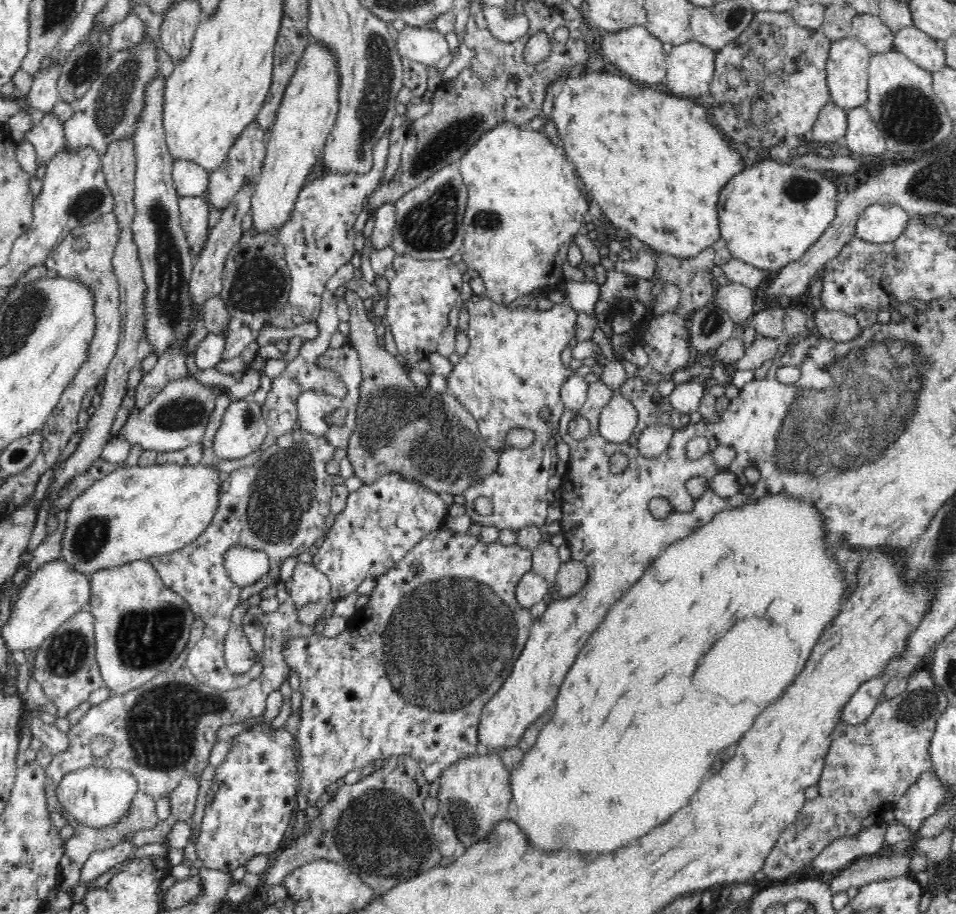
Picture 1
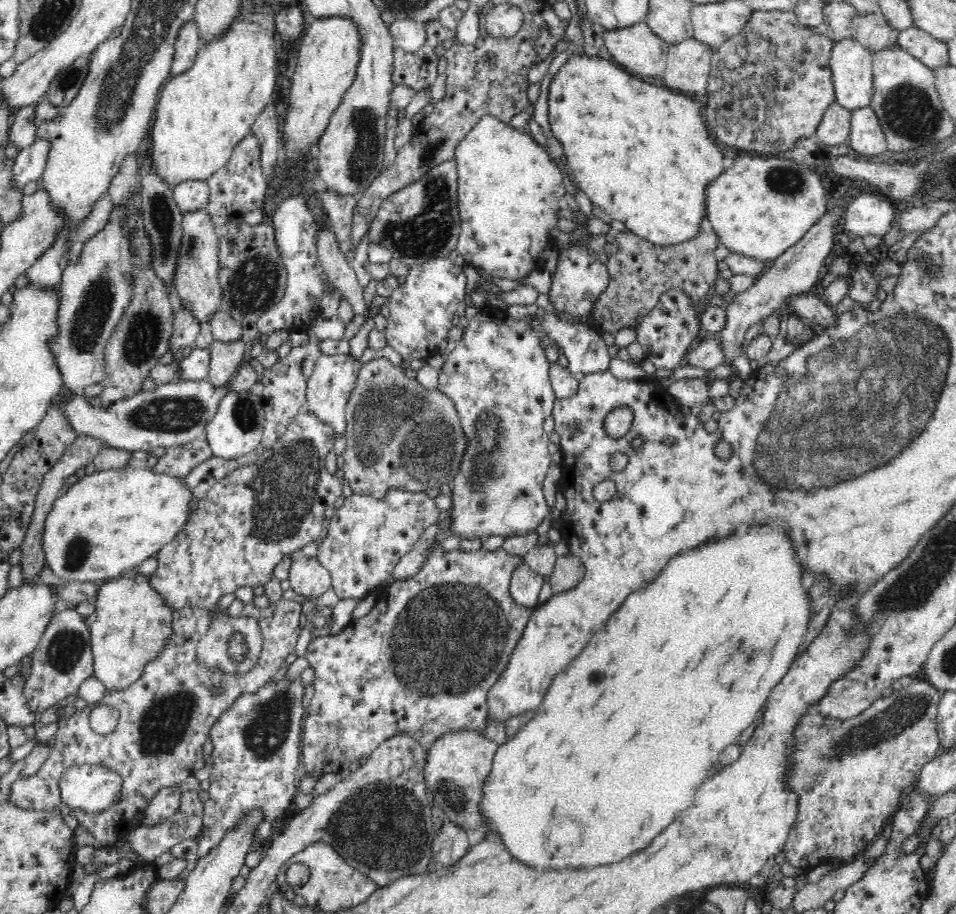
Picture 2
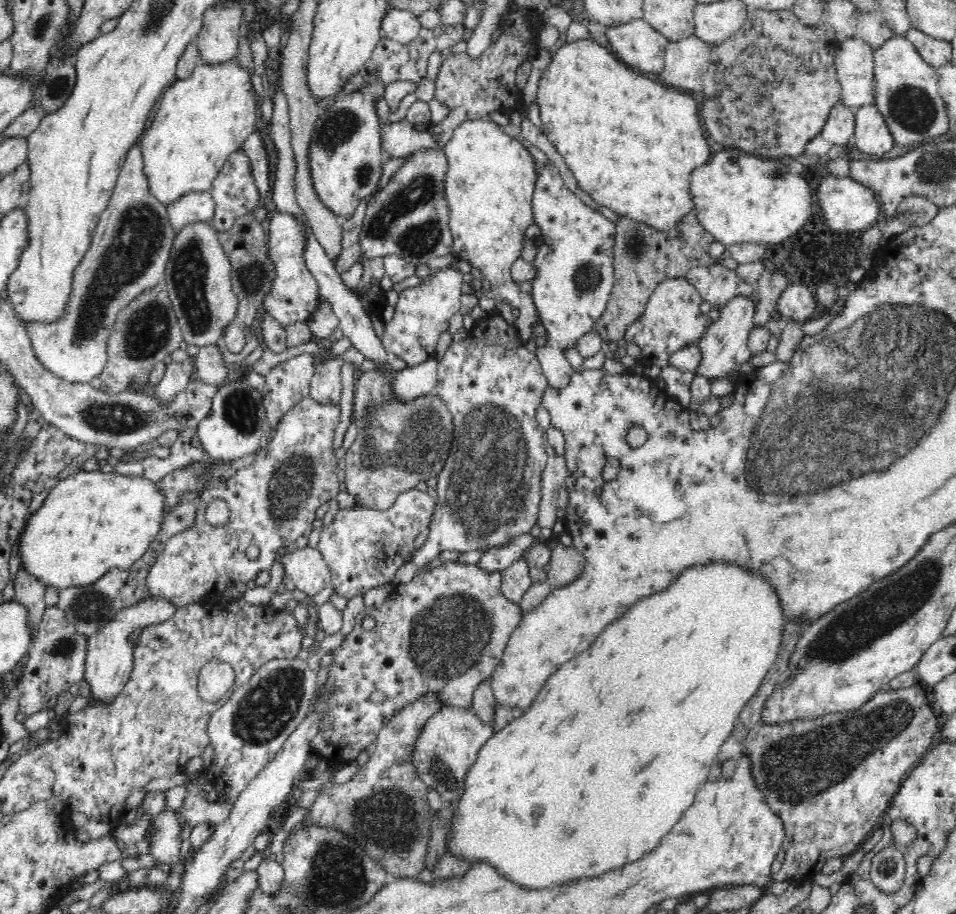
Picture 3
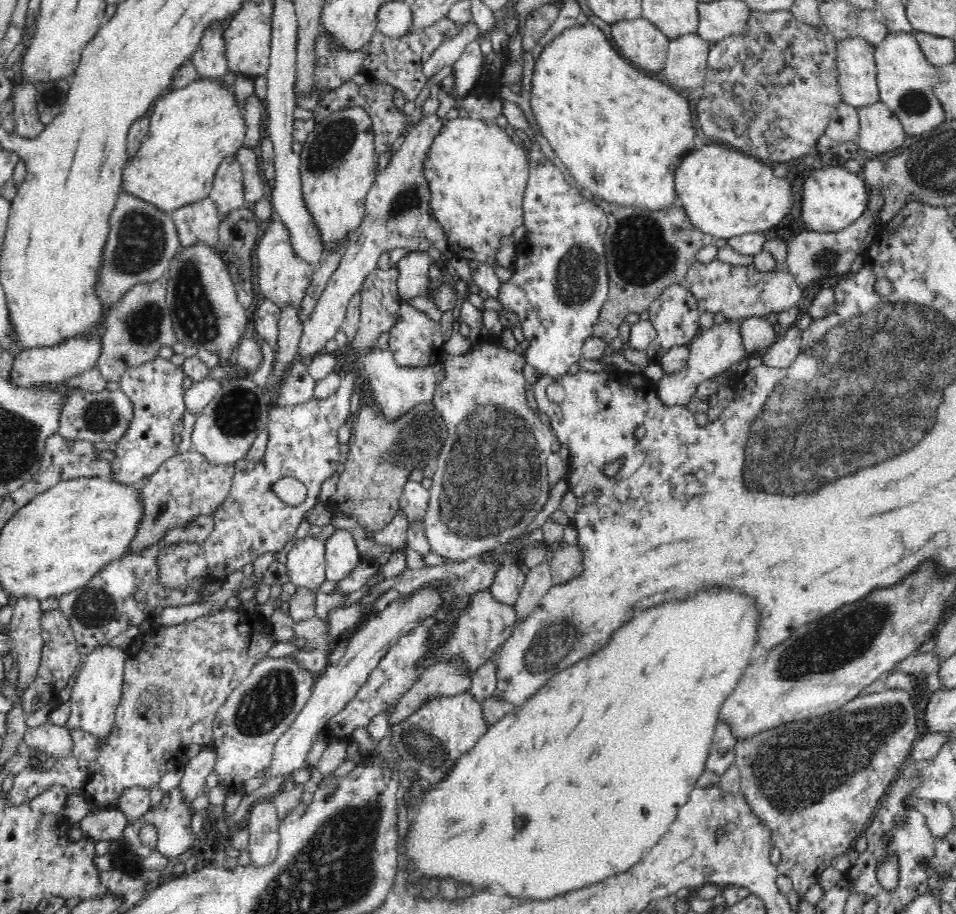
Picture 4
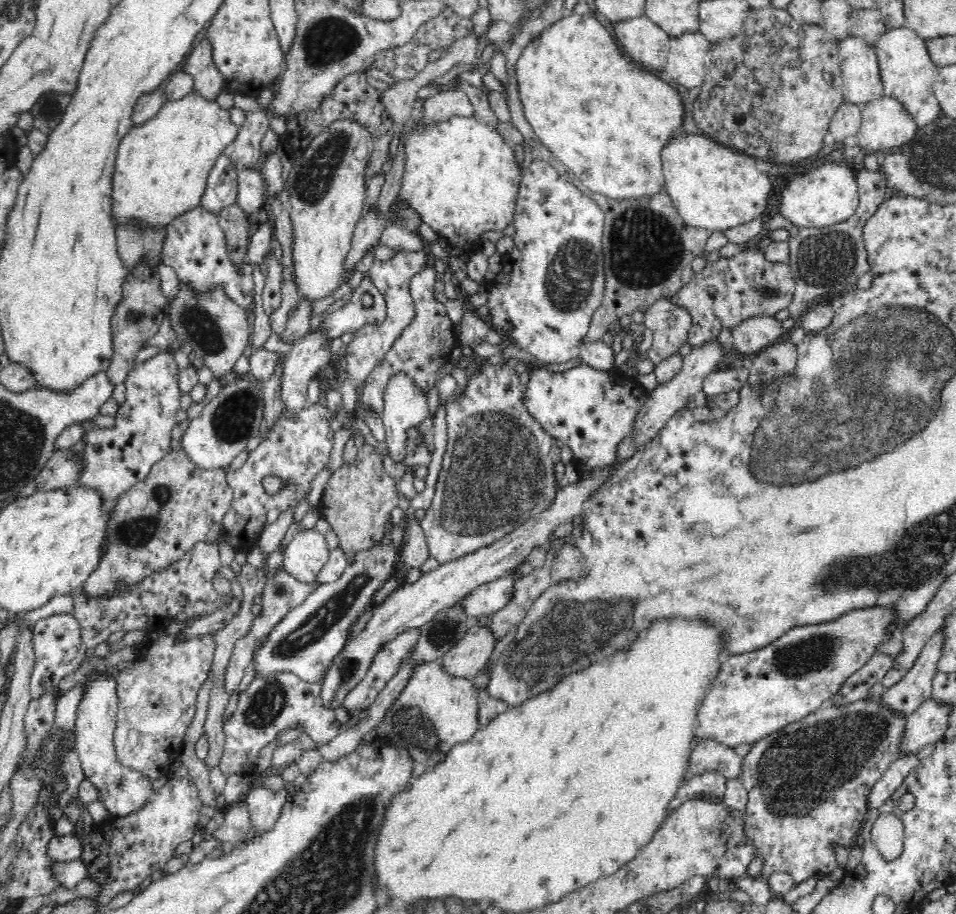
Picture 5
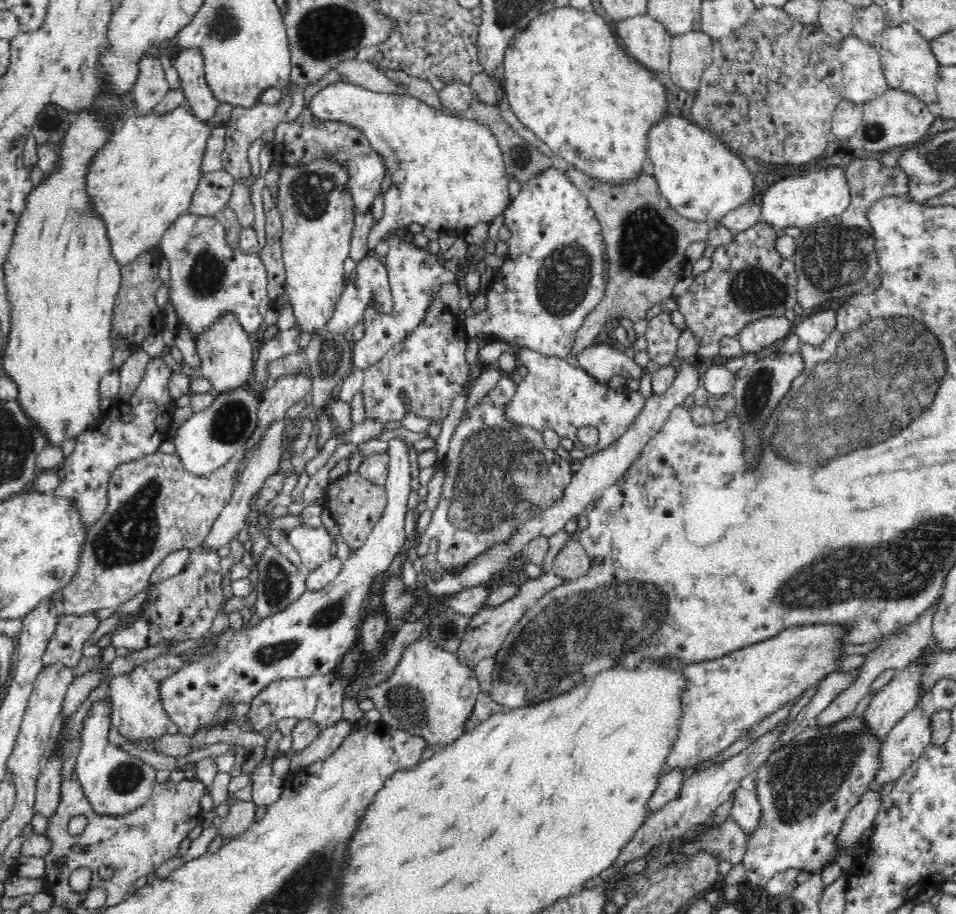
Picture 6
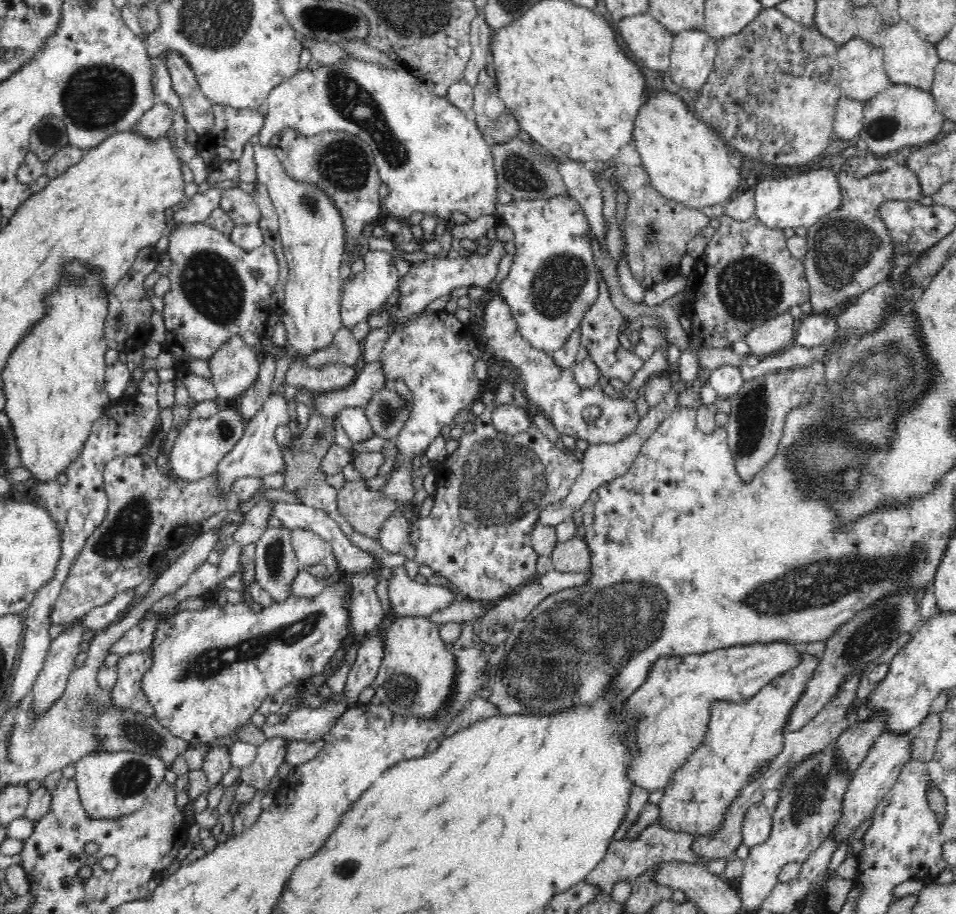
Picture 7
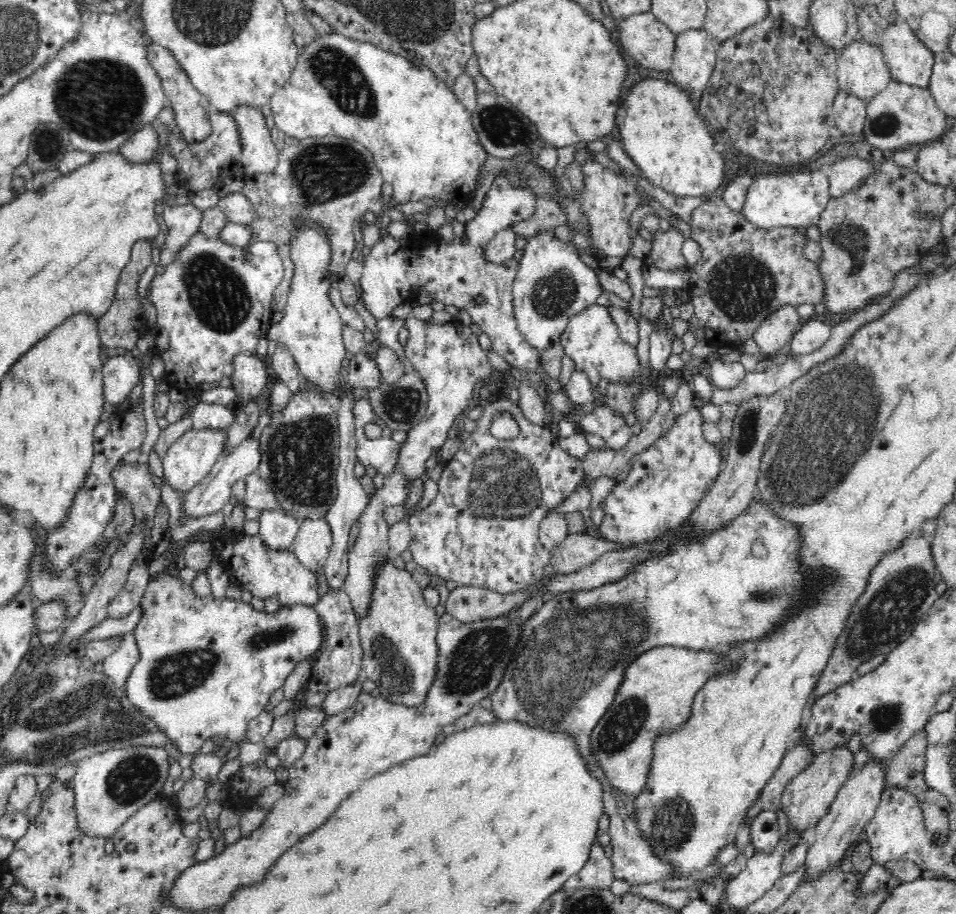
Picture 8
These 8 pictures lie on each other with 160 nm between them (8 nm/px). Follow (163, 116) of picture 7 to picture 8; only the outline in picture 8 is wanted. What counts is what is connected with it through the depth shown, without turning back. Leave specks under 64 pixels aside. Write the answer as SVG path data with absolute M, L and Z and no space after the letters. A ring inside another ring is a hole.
M149 125L133 135L117 151L128 164L146 164L158 148L158 135L154 125Z

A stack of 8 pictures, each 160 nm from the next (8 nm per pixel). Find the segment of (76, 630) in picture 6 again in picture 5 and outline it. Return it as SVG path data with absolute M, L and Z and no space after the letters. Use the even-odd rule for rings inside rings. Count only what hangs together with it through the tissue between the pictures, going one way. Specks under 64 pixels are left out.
M54 614L38 620L31 630L35 661L30 678L31 698L38 698L44 692L58 688L61 680L74 673L87 658L87 646L82 639L82 626L74 615Z

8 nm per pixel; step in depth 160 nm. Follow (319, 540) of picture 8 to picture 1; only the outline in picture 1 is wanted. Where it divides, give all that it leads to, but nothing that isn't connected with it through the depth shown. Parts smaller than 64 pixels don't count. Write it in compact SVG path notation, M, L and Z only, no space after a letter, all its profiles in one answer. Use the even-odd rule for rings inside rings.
M298 561L294 566L294 576L290 584L289 597L299 609L308 603L319 602L329 597L331 592L330 580L312 563Z

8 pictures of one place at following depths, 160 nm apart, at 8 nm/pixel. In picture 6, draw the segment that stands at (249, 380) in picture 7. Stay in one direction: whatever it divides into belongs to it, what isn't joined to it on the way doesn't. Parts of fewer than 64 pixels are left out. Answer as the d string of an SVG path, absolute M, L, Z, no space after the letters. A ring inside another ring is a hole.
M233 314L220 318L220 322L216 322L212 328L208 328L198 340L194 341L196 352L201 360L200 372L213 385L214 394L238 390L238 388L241 388L241 386L244 386L250 380L252 370L255 370L255 344L251 342L250 337L238 324Z

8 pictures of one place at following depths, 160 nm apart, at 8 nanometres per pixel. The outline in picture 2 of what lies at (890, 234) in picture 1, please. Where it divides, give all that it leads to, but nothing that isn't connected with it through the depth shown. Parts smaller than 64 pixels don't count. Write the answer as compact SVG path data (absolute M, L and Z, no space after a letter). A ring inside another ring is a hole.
M860 190L854 200L846 204L842 209L844 233L849 236L875 235L884 237L893 227L897 205L880 198L880 195L873 190Z

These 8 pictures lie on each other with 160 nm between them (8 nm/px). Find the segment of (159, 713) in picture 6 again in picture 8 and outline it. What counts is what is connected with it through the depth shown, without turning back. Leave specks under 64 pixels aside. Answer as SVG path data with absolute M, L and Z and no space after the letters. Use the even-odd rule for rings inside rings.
M132 632L114 637L117 637L117 643L114 652L103 660L103 673L124 692L124 682L137 661L137 646Z

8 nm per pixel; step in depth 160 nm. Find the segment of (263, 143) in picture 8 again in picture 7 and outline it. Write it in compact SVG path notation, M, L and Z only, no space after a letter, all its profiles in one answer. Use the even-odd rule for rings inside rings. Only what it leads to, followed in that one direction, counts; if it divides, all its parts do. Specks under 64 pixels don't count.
M253 140L253 160L256 166L256 182L267 186L277 214L279 215L279 235L282 239L289 276L285 284L283 313L280 314L282 326L286 328L286 343L303 356L303 360L312 354L322 353L332 348L334 336L342 326L340 260L345 245L345 232L341 217L334 209L332 201L316 184L296 181L285 172L274 150L267 144Z

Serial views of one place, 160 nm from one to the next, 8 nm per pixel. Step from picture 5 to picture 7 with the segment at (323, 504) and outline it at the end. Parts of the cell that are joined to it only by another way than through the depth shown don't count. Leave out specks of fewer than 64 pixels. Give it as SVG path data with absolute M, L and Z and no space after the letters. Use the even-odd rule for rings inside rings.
M364 479L346 481L338 490L338 508L354 531L379 538L384 522L400 507L380 494L368 489Z

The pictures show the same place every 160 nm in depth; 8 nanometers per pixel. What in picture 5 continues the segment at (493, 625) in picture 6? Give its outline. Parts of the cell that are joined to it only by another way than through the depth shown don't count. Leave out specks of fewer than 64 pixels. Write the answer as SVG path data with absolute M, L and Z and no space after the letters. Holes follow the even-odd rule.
M476 621L456 647L448 650L440 661L449 674L473 680L489 662L496 644L496 633L490 629L489 624L482 625Z

